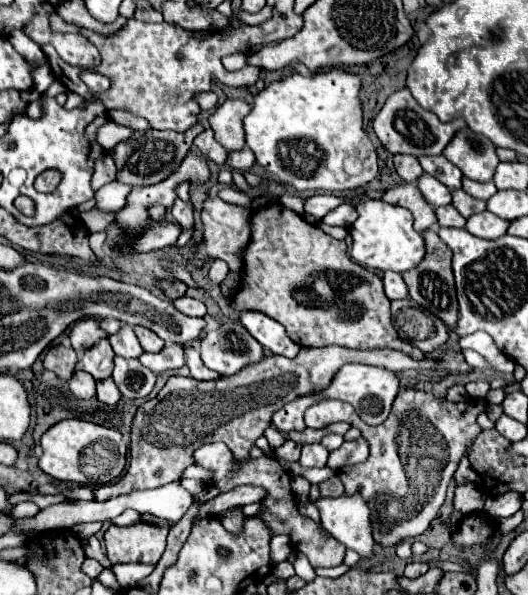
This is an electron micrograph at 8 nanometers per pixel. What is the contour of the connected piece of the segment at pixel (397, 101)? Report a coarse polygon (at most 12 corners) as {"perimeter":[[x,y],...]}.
{"perimeter":[[407,87],[373,121],[389,153],[441,155],[463,119],[441,123]]}

